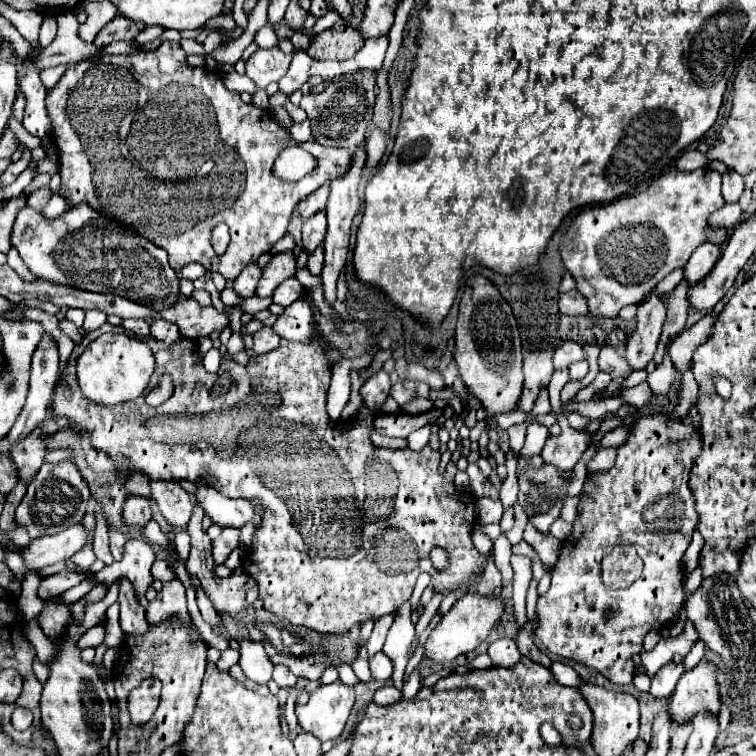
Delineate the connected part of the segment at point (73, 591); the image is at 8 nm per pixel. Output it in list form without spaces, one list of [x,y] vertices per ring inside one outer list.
[[[83,582],[83,584],[79,584],[79,586],[73,586],[73,588],[69,588],[65,594],[61,594],[61,602],[63,602],[63,604],[71,604],[71,602],[83,598],[91,588],[93,588],[93,586],[91,586],[89,582]]]

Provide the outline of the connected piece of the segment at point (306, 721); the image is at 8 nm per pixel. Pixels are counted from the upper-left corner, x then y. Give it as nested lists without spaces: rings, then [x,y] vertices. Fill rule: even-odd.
[[[341,680],[323,684],[311,692],[307,704],[297,704],[295,714],[301,730],[311,732],[321,742],[341,736],[355,704],[355,690]]]

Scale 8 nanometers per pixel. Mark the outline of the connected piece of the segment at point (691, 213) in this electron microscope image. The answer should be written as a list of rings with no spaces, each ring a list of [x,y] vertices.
[[[669,168],[643,192],[632,193],[627,198],[615,200],[611,204],[599,204],[579,212],[573,218],[571,228],[565,232],[559,244],[559,252],[565,268],[577,280],[577,290],[587,298],[589,312],[601,318],[617,318],[621,308],[629,304],[639,304],[653,290],[653,286],[661,282],[671,270],[685,266],[699,244],[707,240],[721,244],[725,240],[725,232],[723,230],[709,232],[705,226],[707,216],[719,210],[723,204],[725,202],[721,196],[719,172],[711,168],[693,172]]]

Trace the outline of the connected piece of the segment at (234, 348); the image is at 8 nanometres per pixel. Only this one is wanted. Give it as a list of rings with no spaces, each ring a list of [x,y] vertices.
[[[241,330],[237,333],[232,334],[232,336],[230,337],[226,345],[228,353],[235,354],[238,352],[245,352],[249,356],[253,354],[252,350],[248,349],[245,346],[245,343],[242,337],[243,337],[243,333]]]

